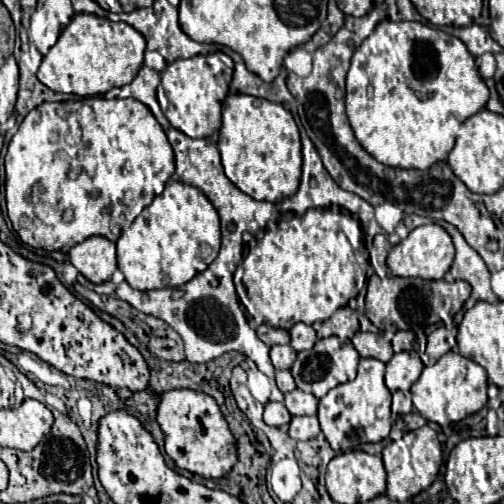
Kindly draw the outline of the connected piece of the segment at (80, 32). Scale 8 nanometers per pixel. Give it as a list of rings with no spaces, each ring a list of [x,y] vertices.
[[[77,13],[71,19],[71,23],[63,29],[63,33],[59,35],[59,41],[43,57],[37,79],[57,93],[73,93],[79,97],[103,95],[109,89],[123,87],[135,79],[137,71],[143,65],[143,53],[145,53],[145,37],[137,29],[133,29],[131,25],[127,25],[123,21],[113,23],[107,17],[97,17],[91,13]]]

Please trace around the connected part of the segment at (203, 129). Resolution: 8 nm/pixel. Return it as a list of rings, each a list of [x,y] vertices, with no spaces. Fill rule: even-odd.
[[[222,52],[213,54],[204,57],[195,55],[191,59],[173,61],[160,74],[161,81],[156,94],[161,110],[175,129],[183,131],[189,137],[209,137],[221,127],[221,110],[230,81],[223,71],[234,63],[230,62],[231,58]],[[221,72],[226,75],[228,83],[224,84],[221,79],[218,79],[217,74]]]

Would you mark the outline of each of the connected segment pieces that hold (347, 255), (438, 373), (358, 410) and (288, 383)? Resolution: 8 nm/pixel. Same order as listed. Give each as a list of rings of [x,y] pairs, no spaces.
[[[325,208],[309,209],[303,215],[279,219],[247,253],[243,259],[243,285],[269,325],[291,329],[299,321],[307,325],[315,321],[327,323],[333,313],[330,319],[349,315],[349,311],[355,313],[358,321],[357,313],[345,305],[367,282],[366,247],[372,245],[373,237],[363,239],[360,222],[352,220],[357,219],[349,213],[339,215],[339,211]]]
[[[449,351],[435,365],[423,369],[421,377],[411,387],[411,395],[413,395],[415,409],[427,421],[445,427],[449,423],[461,421],[477,413],[481,407],[487,405],[487,371],[479,363]]]
[[[361,359],[359,373],[353,381],[333,387],[323,399],[319,399],[319,423],[333,451],[343,453],[363,443],[379,443],[389,437],[391,431],[391,393],[383,381],[385,365],[377,359]]]
[[[277,371],[275,379],[277,379],[277,387],[281,389],[281,393],[289,393],[295,389],[295,381],[289,371]]]

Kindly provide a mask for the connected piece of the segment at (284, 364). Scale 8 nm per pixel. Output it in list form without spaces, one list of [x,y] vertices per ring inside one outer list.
[[[273,345],[271,347],[271,361],[275,369],[289,369],[297,357],[297,351],[291,345]]]

